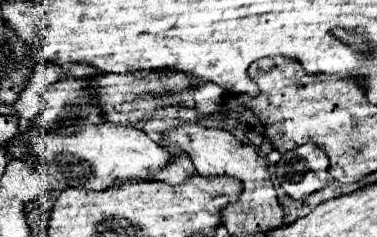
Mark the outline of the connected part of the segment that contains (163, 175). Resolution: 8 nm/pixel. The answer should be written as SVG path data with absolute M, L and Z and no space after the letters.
M181 153L181 155L173 155L171 163L167 163L167 167L163 167L163 171L155 171L155 175L151 175L151 177L165 181L169 185L175 185L175 183L183 183L189 175L195 175L195 173L197 171L195 171L191 159Z

